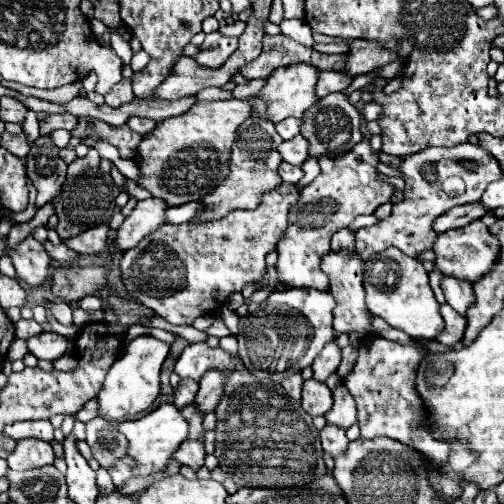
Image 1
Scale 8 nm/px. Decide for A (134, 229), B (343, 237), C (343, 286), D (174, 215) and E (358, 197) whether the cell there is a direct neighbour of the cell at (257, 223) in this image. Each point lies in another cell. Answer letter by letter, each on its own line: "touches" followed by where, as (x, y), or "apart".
A: touches (144, 237)
B: apart
C: apart
D: touches (178, 223)
E: touches (288, 219)

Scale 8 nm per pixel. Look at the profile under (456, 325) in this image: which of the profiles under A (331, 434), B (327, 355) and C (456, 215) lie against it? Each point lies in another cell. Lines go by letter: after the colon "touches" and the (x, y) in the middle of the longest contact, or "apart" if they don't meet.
A: apart
B: apart
C: apart

